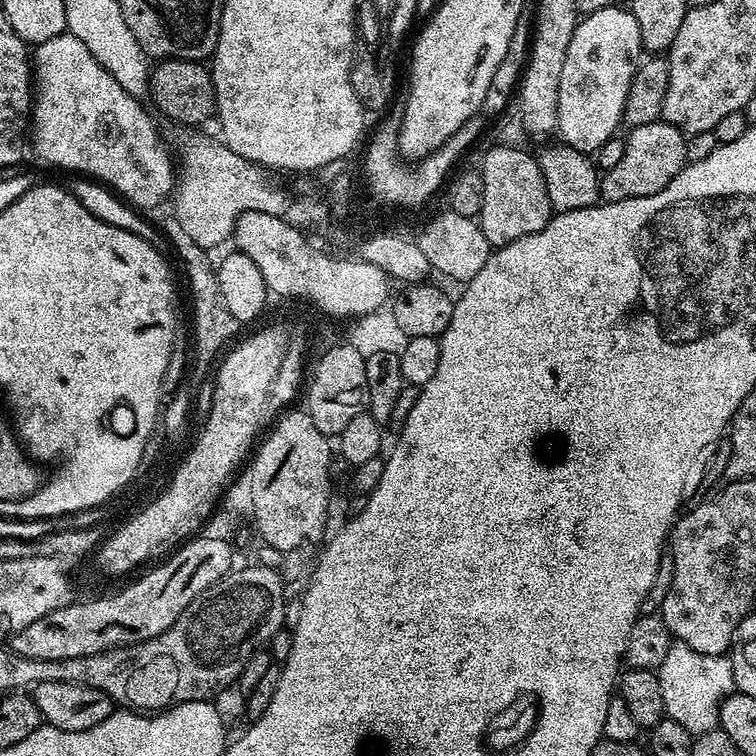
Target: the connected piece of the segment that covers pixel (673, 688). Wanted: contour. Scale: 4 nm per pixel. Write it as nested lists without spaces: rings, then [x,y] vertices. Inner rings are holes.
[[[679,642],[670,646],[670,654],[666,654],[656,676],[662,688],[667,719],[686,726],[693,737],[717,728],[722,702],[732,695],[736,686],[732,661],[727,655],[698,654],[698,650],[690,650],[690,646]]]

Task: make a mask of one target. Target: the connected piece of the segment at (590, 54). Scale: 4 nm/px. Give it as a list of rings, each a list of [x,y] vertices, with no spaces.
[[[627,7],[599,8],[579,21],[574,46],[562,62],[563,73],[558,82],[556,132],[563,143],[579,152],[594,154],[605,139],[599,128],[607,124],[621,127],[626,94],[630,94],[630,82],[638,67],[632,59],[641,52],[638,18]]]

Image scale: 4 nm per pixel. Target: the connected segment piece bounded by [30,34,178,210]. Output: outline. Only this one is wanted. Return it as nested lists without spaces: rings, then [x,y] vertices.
[[[71,34],[50,38],[35,45],[30,60],[34,69],[34,103],[30,113],[30,144],[48,164],[69,168],[74,174],[87,174],[103,182],[137,209],[152,208],[173,195],[178,183],[178,168],[174,156],[160,141],[148,112],[141,101],[132,96],[100,65],[98,58]]]

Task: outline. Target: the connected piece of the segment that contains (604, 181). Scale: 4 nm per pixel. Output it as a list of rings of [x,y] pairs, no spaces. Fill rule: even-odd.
[[[663,118],[631,129],[627,134],[629,136],[623,137],[622,158],[616,163],[614,170],[599,177],[601,201],[622,202],[626,198],[658,194],[658,190],[665,188],[688,163],[688,141],[685,133],[672,124],[667,124]]]

